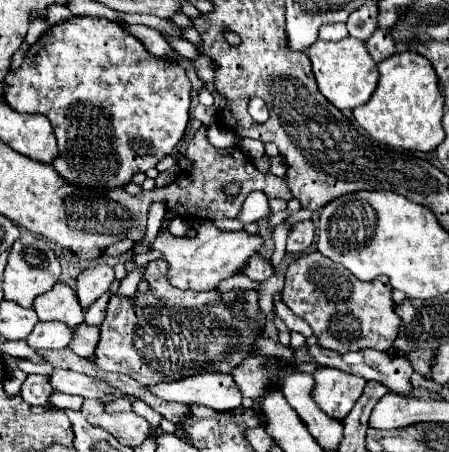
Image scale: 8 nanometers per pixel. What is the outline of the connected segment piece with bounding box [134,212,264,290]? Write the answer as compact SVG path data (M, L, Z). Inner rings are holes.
M167 212L164 216L164 234L160 234L158 238L148 247L144 242L135 245L136 253L144 253L145 250L158 250L164 254L164 258L170 264L170 284L176 288L184 288L184 290L212 290L216 288L224 278L234 276L242 266L248 264L248 260L254 254L260 254L262 246L264 246L264 238L258 234L248 234L244 230L236 230L236 232L228 232L228 230L218 230L210 220L202 220L198 224L198 236L196 238L172 238L166 230L168 220L174 219L176 214Z

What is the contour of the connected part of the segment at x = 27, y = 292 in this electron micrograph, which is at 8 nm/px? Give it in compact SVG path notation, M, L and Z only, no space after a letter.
M24 232L10 248L8 252L8 264L4 270L4 298L8 300L16 300L20 306L30 308L34 298L38 294L44 294L52 288L52 284L56 284L60 278L60 262L50 246L48 240L44 240L42 236L36 236L32 232Z

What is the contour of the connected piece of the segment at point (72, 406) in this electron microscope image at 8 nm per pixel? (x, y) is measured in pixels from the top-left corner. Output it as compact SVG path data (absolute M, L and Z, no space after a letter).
M54 392L54 404L56 404L56 408L78 412L78 410L82 408L82 398L80 398L80 396L72 396L72 394Z

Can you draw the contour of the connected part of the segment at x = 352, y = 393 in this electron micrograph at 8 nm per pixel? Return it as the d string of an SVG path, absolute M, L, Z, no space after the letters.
M320 366L314 372L312 398L328 416L342 420L360 398L364 384L366 380L362 376L338 368Z

